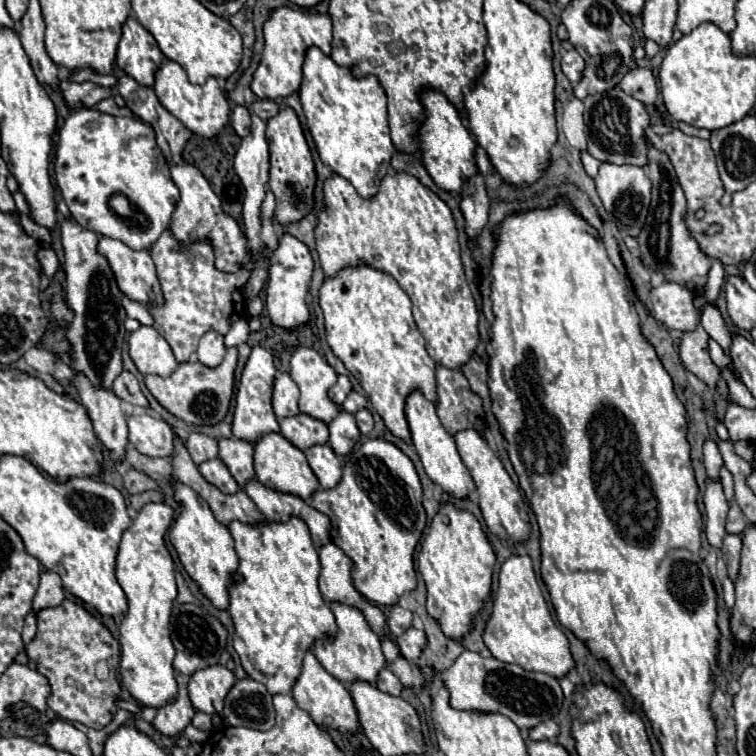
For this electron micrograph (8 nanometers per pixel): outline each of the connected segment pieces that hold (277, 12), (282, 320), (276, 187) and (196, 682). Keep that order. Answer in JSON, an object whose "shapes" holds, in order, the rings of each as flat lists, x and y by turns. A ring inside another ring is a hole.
{"shapes":[[[277,7,271,11,269,19,265,21,263,35,265,35,265,49,263,49,257,71,253,73,253,81,251,81,251,91,259,99,285,97,299,89,301,65,303,65,307,47,315,45,325,55,329,55,331,51,331,19,329,15,323,15,317,11]],[[283,233,279,239,279,245,269,255,269,279,267,279,267,311,273,321,273,325,293,329,309,319,309,309,305,303,307,287,311,283,313,275,313,257,309,253,309,247,301,243,299,239,293,239,293,235]],[[281,107,281,111,267,121,267,143,271,153,269,169,269,189,277,197,275,219,279,223,293,223,303,219,313,207,313,187,315,187,315,167,311,151,303,137,301,123,291,107]],[[207,667,203,671,193,673,189,681,189,699,197,711,203,711,211,717,217,715,223,719,223,703,233,683,235,675,227,667]]]}

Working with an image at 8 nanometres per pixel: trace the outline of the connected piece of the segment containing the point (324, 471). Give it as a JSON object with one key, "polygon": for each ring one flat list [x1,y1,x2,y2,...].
{"polygon":[[313,445,305,451,305,457,323,489,337,485,337,481,341,479,341,461,329,445]]}

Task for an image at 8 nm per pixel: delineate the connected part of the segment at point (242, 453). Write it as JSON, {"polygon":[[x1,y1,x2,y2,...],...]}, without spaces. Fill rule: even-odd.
{"polygon":[[237,437,219,439,219,459,229,467,235,481,243,487,253,473,253,443]]}

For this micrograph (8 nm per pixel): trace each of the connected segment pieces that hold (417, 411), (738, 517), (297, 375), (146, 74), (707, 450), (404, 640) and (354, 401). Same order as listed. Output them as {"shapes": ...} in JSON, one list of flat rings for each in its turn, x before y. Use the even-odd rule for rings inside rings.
{"shapes":[[[411,391,405,399,405,417,409,423,409,431,411,431,411,441,417,449,417,455,421,457,421,463,423,463,429,479,433,483,441,485,443,491,447,491,449,495,465,497,475,485,469,475,469,469,465,467,465,463,461,461,461,457,457,453,451,433,441,425,439,417,435,413,435,405,429,399,425,399,425,395,421,391]],[[733,501,729,507,729,517,727,517,727,533,737,533,741,535,747,527,747,519,741,511,741,507,737,507,737,503]],[[297,347,291,355,291,377,301,389,299,409,315,419,329,423,339,407,329,401,327,391,337,381,337,373,311,347]],[[127,17,123,23,123,35,117,47,117,67,129,77,137,79,141,85,153,87,153,75,163,63,161,53,153,35,137,21,137,17]],[[707,441,705,447,703,447,703,453,705,453,705,461,703,463,705,463,705,469,707,469,707,477,719,481,719,471,723,467,723,459,719,455,717,443,715,441]],[[411,627,409,631,405,631,405,635,395,637,395,643,399,645,399,651,407,661,415,661,419,657,421,649,425,647,427,639,425,639,423,631,417,631]],[[351,391,351,393,347,395,345,403,343,403,343,409,345,409,347,413,357,413,357,411,363,409,365,405,367,405,367,399,365,399,363,395,359,395,357,391]]]}

